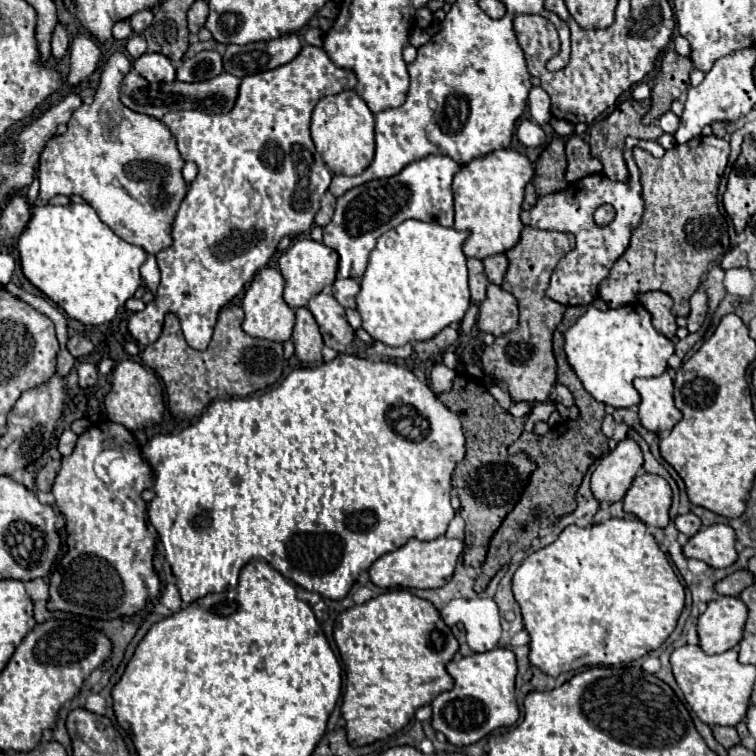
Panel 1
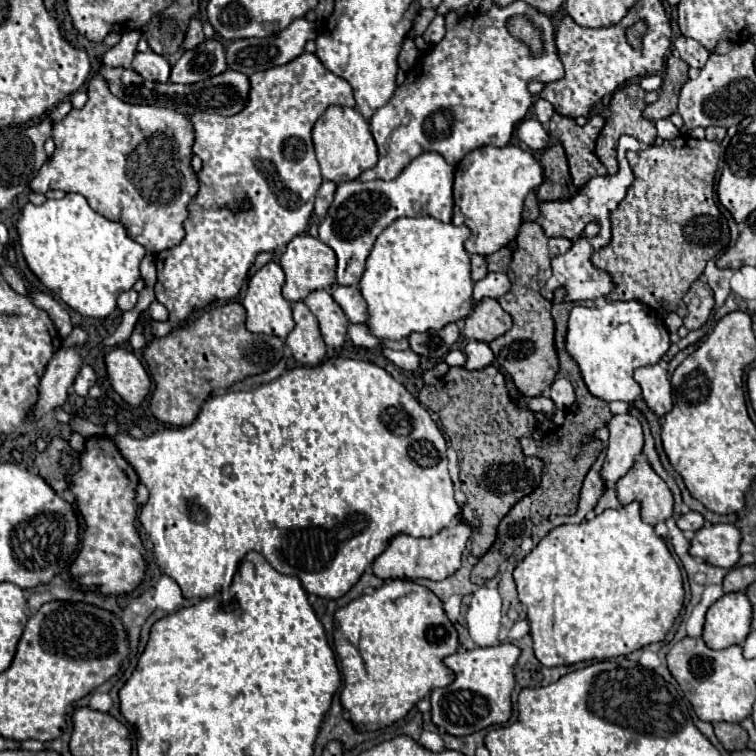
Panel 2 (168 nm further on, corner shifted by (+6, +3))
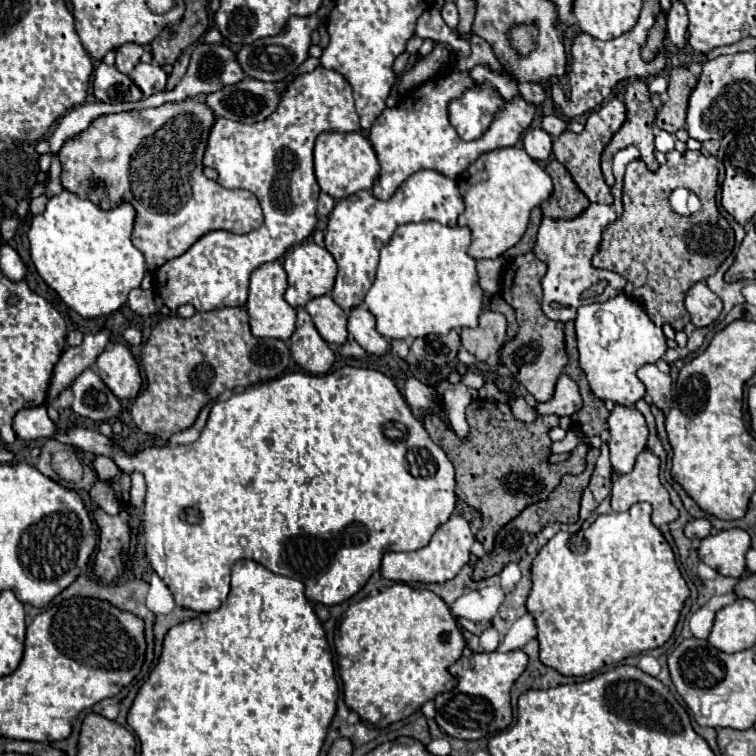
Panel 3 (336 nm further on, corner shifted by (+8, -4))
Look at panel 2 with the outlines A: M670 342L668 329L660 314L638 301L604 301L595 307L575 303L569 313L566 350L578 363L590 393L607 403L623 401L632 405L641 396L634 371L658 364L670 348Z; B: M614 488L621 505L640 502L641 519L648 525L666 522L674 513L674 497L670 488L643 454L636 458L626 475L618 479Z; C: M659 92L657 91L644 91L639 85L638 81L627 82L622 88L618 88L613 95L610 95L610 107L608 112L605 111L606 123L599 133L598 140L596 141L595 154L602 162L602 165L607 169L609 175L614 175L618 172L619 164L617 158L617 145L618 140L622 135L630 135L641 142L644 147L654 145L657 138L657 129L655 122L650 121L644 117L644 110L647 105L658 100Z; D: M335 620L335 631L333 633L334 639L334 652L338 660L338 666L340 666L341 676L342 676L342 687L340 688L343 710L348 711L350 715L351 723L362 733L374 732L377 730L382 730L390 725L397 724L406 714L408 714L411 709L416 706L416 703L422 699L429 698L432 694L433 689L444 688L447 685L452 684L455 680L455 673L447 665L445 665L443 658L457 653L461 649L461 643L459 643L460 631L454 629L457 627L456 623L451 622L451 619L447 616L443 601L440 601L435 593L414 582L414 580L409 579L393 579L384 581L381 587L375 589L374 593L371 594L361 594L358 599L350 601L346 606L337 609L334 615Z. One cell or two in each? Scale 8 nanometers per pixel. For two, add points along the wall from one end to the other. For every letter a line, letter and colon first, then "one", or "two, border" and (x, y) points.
A: one
B: one
C: one
D: one

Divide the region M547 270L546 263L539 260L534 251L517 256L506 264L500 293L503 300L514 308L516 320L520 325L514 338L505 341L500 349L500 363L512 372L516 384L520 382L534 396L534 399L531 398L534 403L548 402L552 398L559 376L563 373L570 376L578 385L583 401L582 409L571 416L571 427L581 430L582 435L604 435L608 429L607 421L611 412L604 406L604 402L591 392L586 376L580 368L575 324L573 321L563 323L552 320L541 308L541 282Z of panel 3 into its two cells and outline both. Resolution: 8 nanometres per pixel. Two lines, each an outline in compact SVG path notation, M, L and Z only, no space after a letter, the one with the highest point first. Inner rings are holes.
M534 251L511 259L503 271L501 283L501 297L514 312L516 320L520 322L518 333L512 340L505 341L499 351L502 365L512 372L516 384L522 384L534 399L534 403L548 402L552 398L557 380L563 374L568 358L564 343L564 323L555 321L541 308L543 298L542 277L548 270L546 263L539 260Z
M573 321L564 323L564 343L568 363L564 367L563 373L570 376L578 385L583 401L582 409L571 416L571 427L574 430L581 430L582 435L604 435L608 429L607 421L611 412L604 406L604 402L591 392L586 376L580 368Z

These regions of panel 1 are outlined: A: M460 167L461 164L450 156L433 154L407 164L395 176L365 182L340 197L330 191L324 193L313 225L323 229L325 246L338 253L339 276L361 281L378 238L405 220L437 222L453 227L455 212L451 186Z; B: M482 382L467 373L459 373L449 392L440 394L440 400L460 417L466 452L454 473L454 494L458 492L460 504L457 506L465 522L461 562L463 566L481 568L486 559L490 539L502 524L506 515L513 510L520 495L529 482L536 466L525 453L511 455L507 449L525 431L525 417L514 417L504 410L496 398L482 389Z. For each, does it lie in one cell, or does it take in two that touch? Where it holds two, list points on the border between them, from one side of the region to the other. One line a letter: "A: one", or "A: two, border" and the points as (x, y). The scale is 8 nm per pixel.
A: two, border (337, 197), (331, 219), (323, 229)
B: one

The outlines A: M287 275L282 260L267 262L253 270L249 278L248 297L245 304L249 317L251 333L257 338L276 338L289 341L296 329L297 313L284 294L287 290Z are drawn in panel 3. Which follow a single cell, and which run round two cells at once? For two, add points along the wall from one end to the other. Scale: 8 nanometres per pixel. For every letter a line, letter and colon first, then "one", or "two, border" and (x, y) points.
A: one

